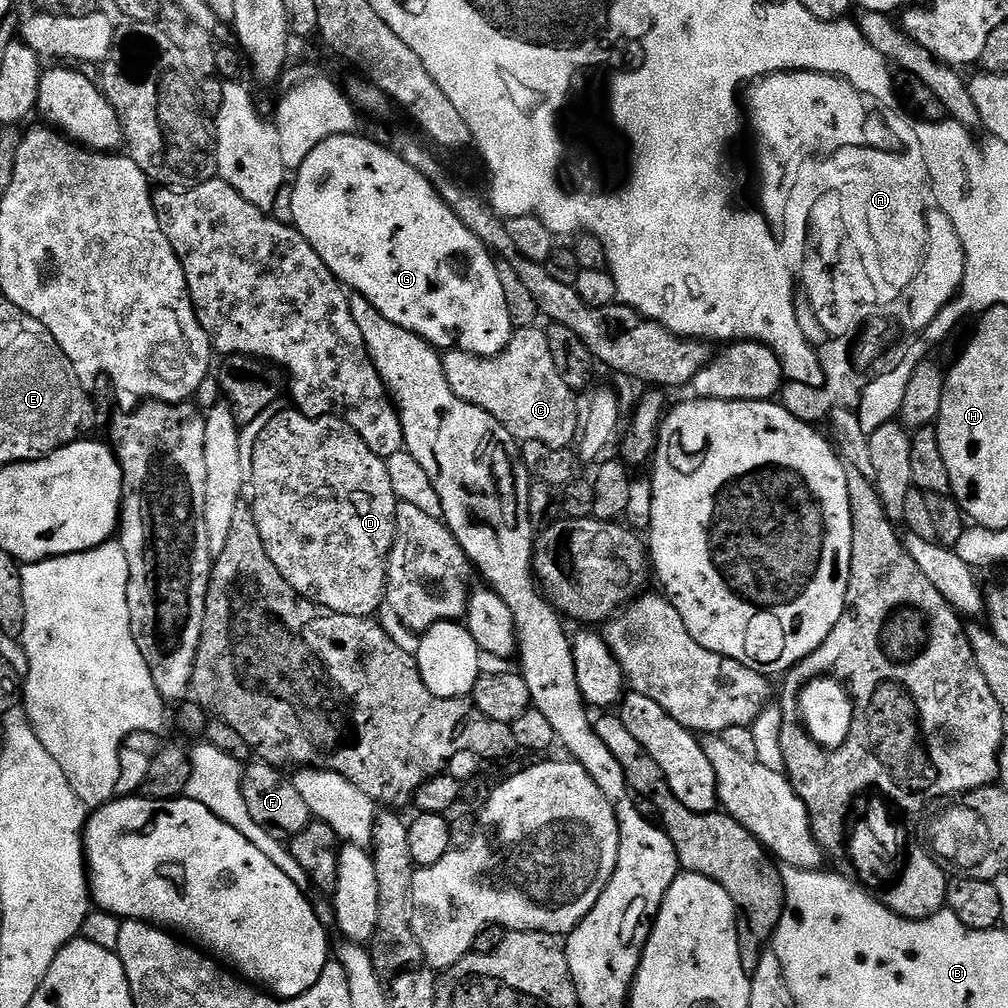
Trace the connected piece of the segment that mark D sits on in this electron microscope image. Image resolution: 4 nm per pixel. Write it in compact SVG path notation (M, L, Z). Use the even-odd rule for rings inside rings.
M295 410L271 416L269 415L263 421L264 429L256 436L252 456L250 452L250 496L252 492L250 507L254 514L254 522L258 526L258 534L262 534L262 546L266 550L270 562L274 562L274 566L278 566L278 574L282 574L282 578L286 582L290 582L290 586L298 595L305 596L317 608L324 608L327 612L337 612L347 616L371 617L379 610L380 604L382 608L386 600L388 555L392 552L392 543L396 537L398 501L394 494L394 486L390 486L385 457L374 454L374 450L370 450L370 446L366 446L360 433L338 416L303 416L301 412Z

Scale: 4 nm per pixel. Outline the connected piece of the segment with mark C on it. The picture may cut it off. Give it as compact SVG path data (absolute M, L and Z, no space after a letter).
M543 327L517 328L513 331L510 342L497 356L474 356L469 352L448 350L443 353L445 380L449 388L462 402L481 408L486 414L503 426L512 435L513 441L546 442L546 446L555 448L572 448L578 436L578 415L576 416L576 400L573 390L562 382L554 358L550 355L550 342L547 331Z

